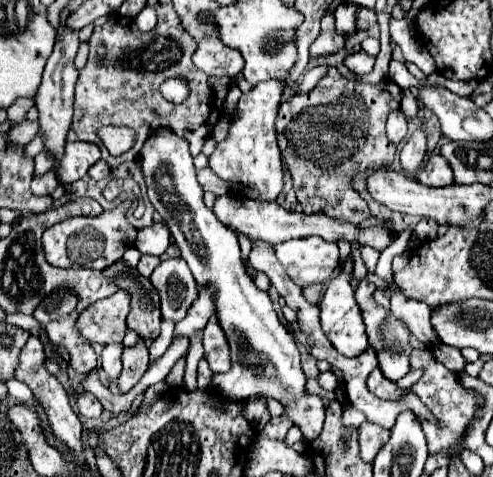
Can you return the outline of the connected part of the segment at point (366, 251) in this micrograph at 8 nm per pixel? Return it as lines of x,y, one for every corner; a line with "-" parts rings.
360,246
361,257
369,273
375,273
378,262
378,251
369,246

